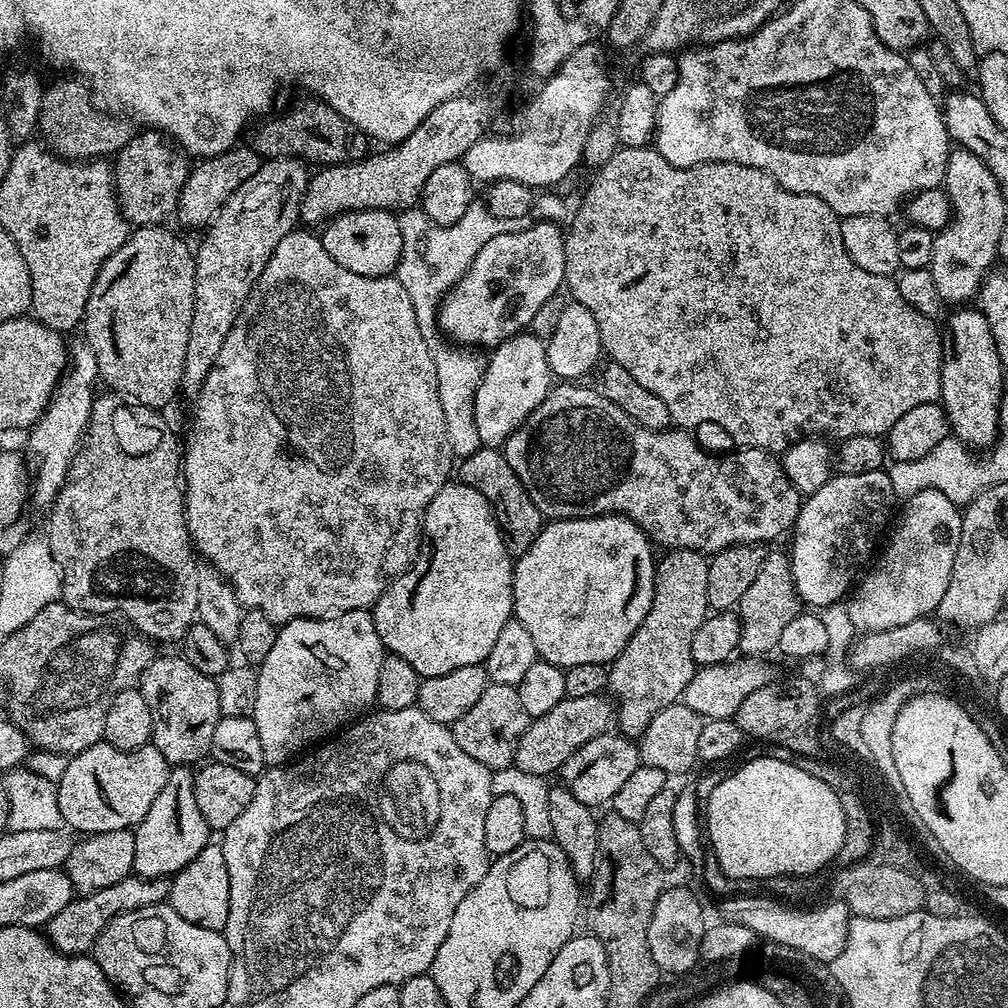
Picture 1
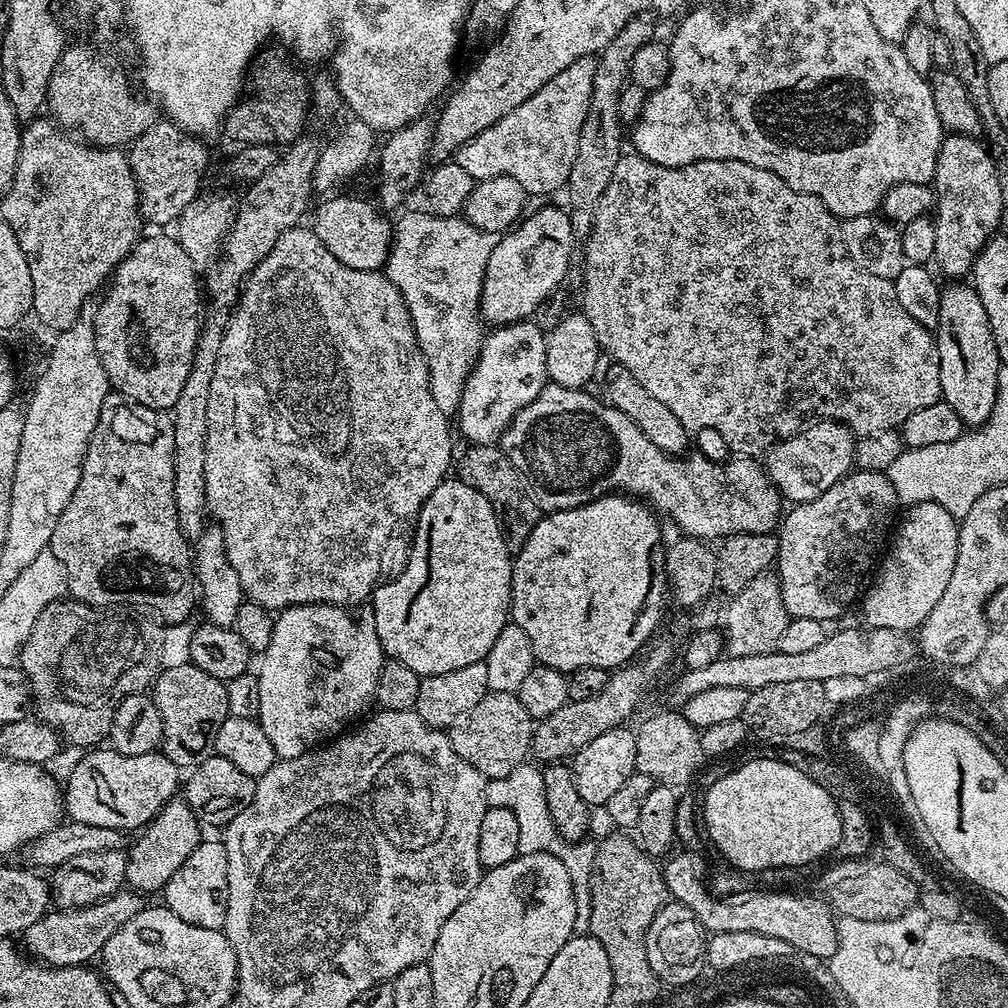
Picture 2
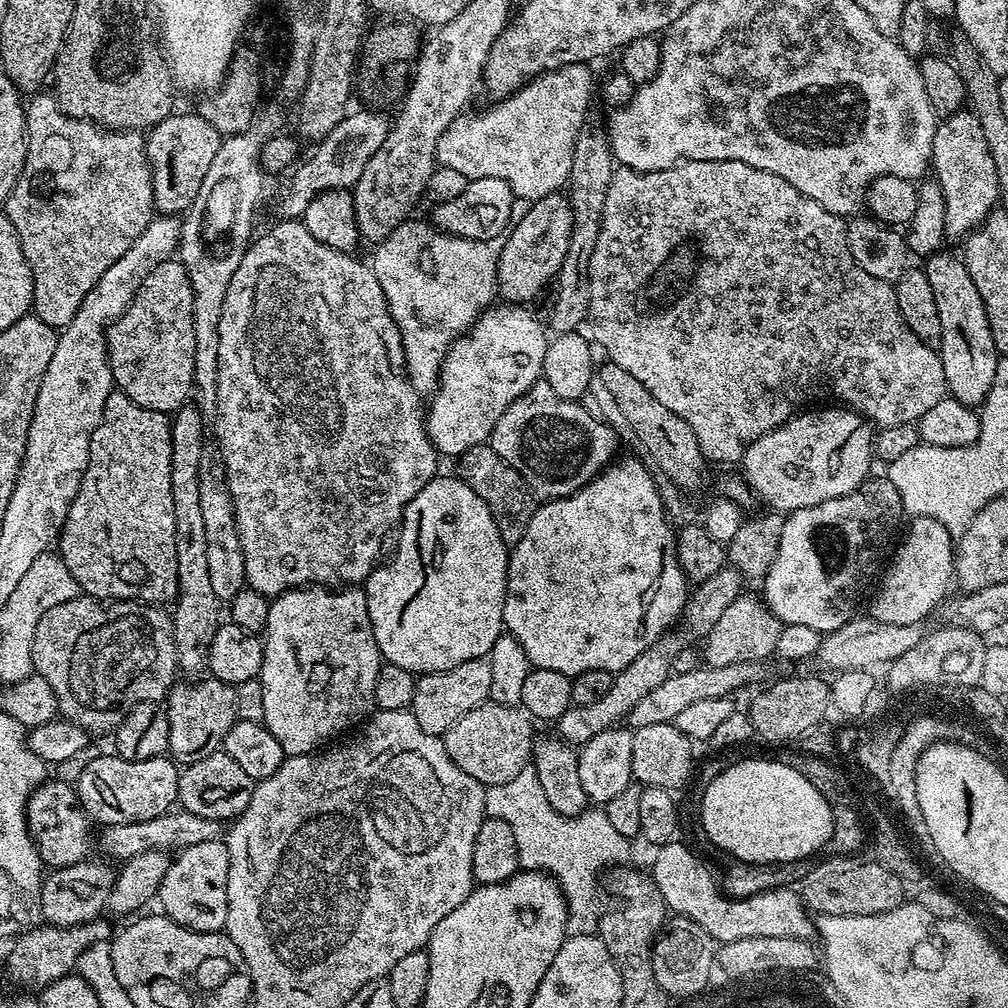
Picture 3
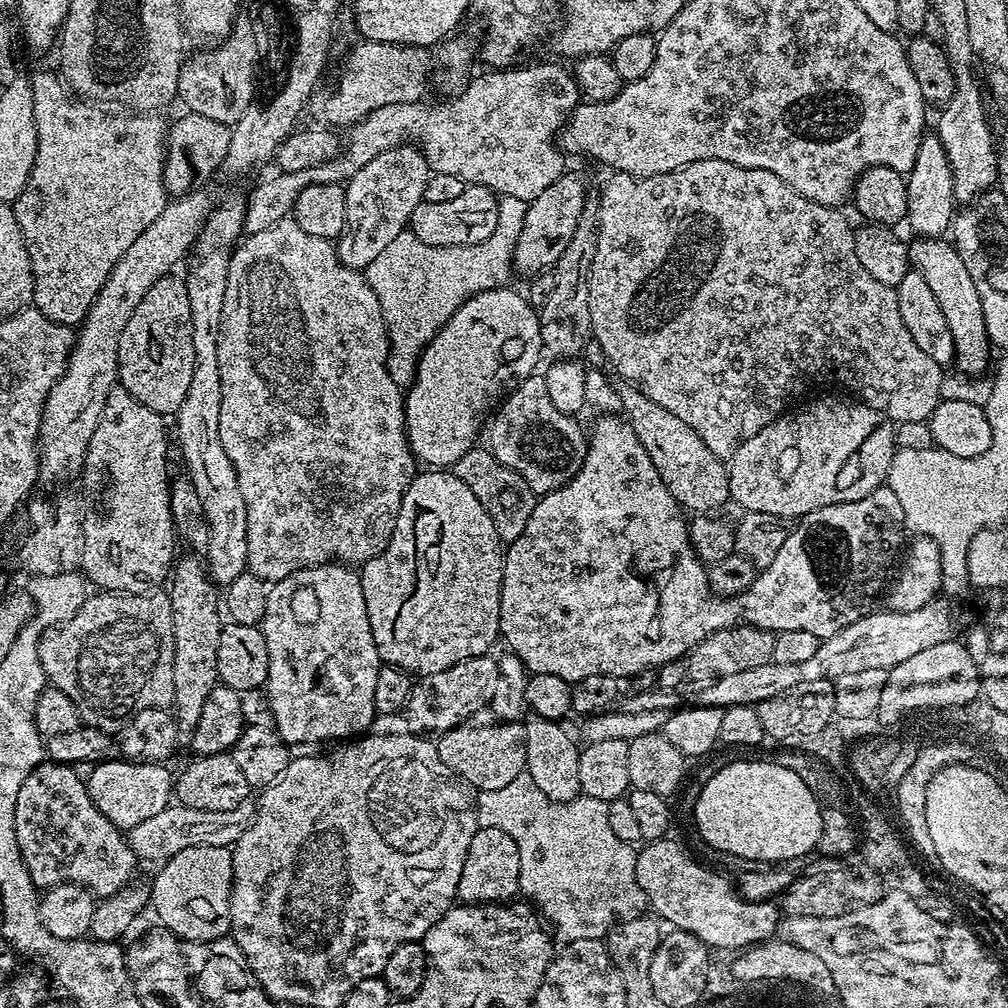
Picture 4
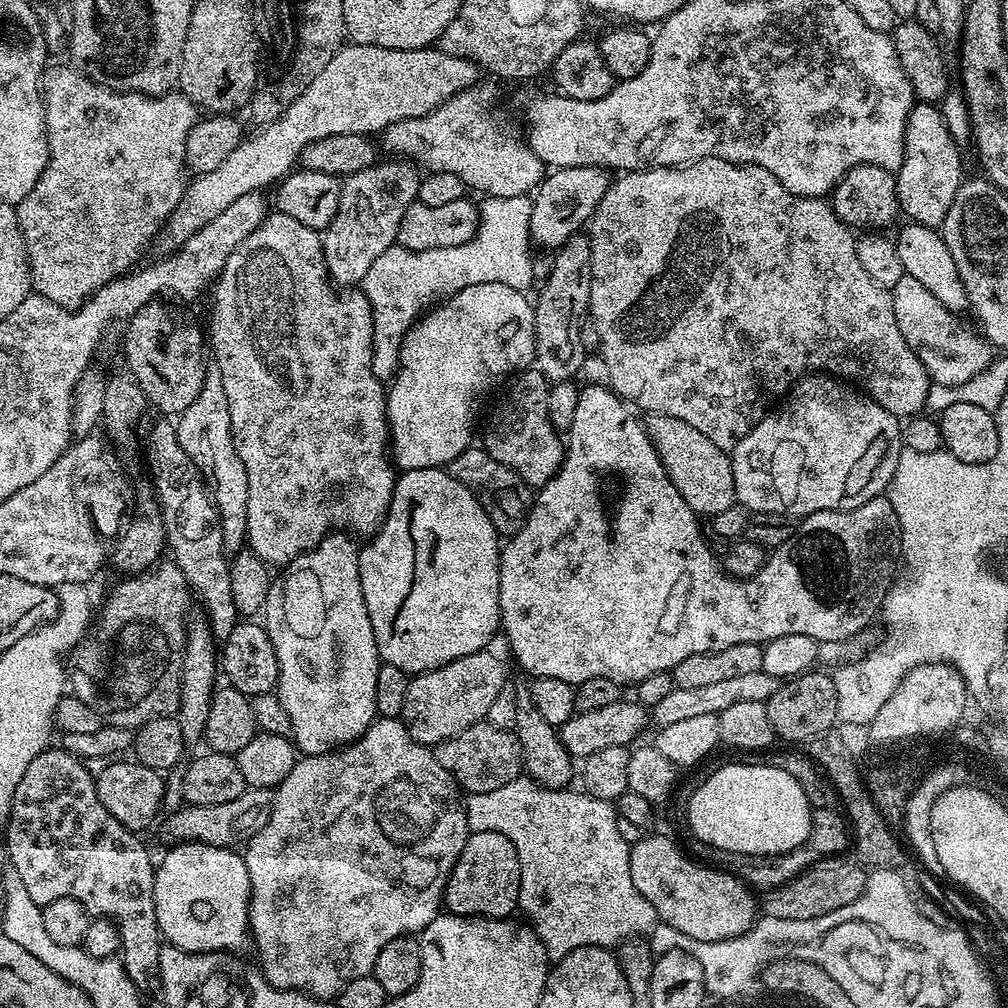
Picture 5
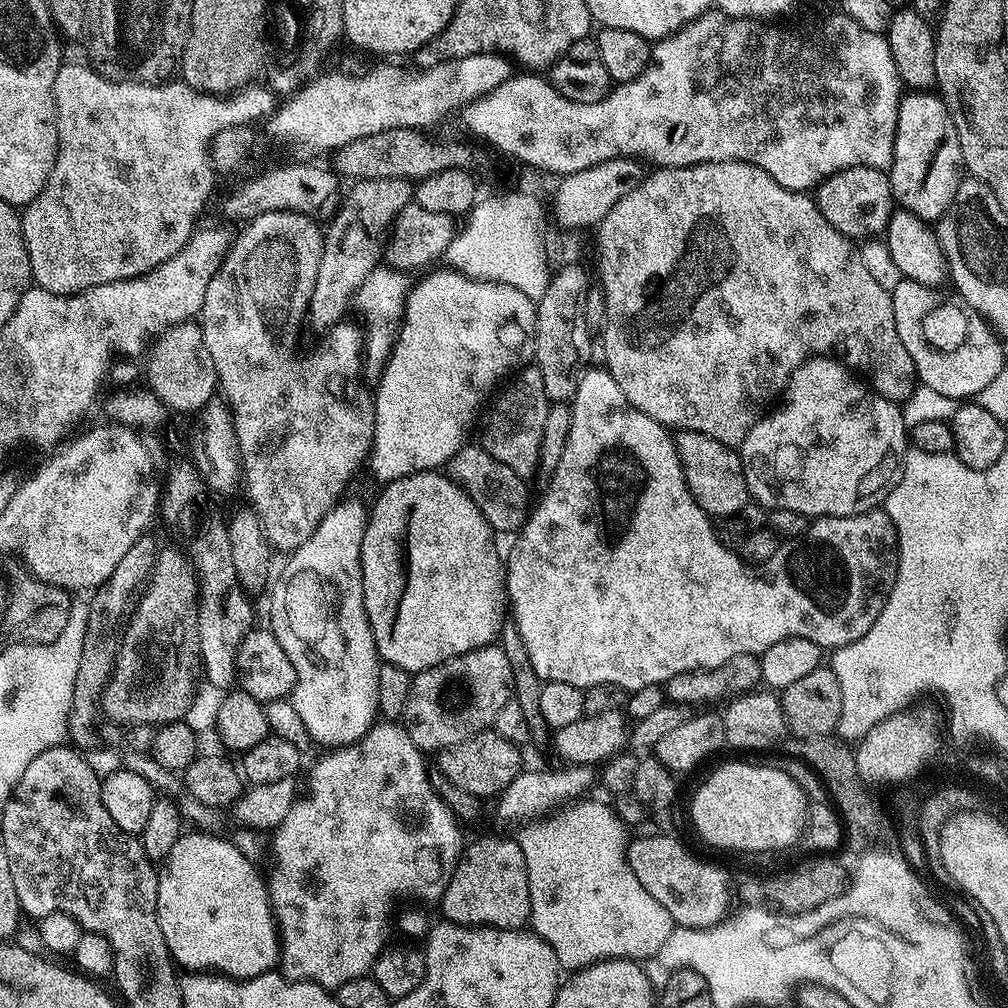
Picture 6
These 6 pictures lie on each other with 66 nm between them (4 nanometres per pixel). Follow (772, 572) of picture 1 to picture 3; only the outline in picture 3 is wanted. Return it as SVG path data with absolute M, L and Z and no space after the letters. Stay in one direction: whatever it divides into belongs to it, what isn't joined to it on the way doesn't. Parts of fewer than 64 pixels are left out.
M741 594L730 602L730 606L723 612L722 618L714 622L714 630L704 637L702 649L704 656L702 660L707 667L731 666L734 663L754 663L756 661L767 661L776 656L778 646L778 634L782 634L784 625L779 618L768 609L767 604L759 595L748 596Z

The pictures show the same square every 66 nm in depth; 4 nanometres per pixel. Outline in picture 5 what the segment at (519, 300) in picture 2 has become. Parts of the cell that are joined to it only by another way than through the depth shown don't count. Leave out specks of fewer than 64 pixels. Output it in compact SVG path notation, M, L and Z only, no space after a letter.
M558 168L549 171L540 182L540 187L534 193L532 214L526 222L526 232L540 248L558 250L564 243L577 235L580 228L591 221L596 207L602 202L610 185L609 173L603 168Z

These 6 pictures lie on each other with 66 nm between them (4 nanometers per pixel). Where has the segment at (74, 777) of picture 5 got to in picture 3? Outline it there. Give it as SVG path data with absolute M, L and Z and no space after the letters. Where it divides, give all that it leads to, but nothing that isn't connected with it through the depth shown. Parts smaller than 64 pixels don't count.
M45 779L40 787L33 790L27 813L28 830L32 833L41 861L49 869L55 870L89 859L88 843L94 840L94 824L88 813L80 807L75 787L64 780L52 779Z

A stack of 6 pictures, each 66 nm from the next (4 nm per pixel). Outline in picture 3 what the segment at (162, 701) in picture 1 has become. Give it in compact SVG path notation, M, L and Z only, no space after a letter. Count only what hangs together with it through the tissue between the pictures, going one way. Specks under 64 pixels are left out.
M205 678L197 684L173 684L172 691L166 697L166 711L169 720L168 752L177 765L193 764L206 754L221 751L230 726L236 724L234 706L235 687L221 680Z

